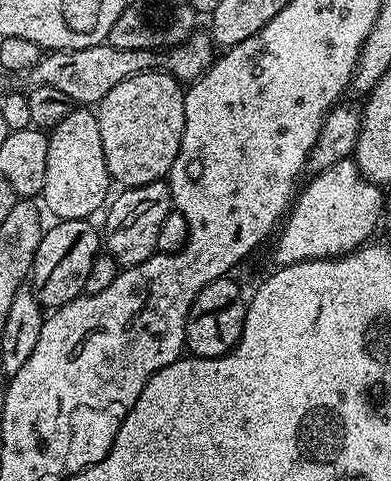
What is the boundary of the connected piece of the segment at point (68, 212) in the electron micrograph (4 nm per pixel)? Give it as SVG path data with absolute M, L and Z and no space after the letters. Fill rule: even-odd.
M72 108L65 120L50 131L47 143L49 165L45 167L45 188L41 195L45 210L47 205L46 213L56 214L54 217L59 220L90 219L99 209L100 213L112 193L113 179L105 164L98 117L90 109Z

